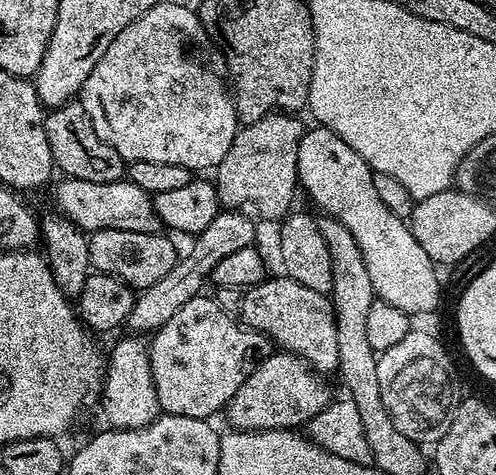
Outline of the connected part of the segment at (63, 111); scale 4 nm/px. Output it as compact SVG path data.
M78 100L68 102L47 111L44 127L50 144L52 160L61 175L75 176L78 180L94 180L94 184L110 184L119 182L125 177L126 163L124 159L94 132L94 124L90 124L90 116L86 116L86 108Z

